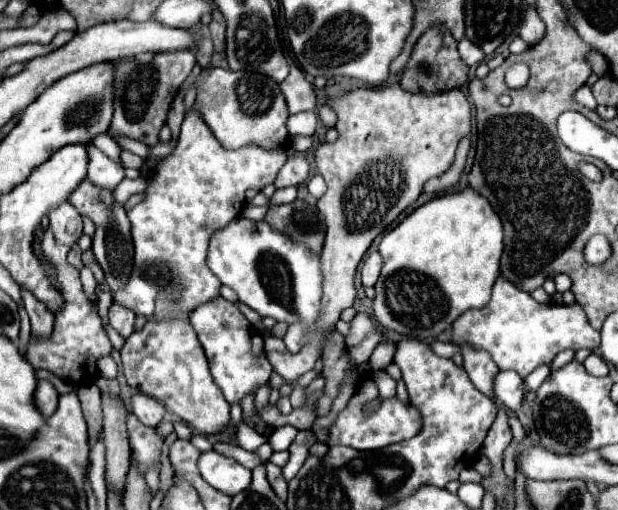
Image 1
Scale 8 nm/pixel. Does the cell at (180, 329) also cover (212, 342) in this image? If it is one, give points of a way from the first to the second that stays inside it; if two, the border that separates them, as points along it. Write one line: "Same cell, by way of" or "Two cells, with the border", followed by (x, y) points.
Two cells, with the border (188, 319), (191, 321), (197, 333), (198, 341), (205, 351), (211, 376), (213, 376), (218, 389), (222, 390), (226, 401), (230, 404)

